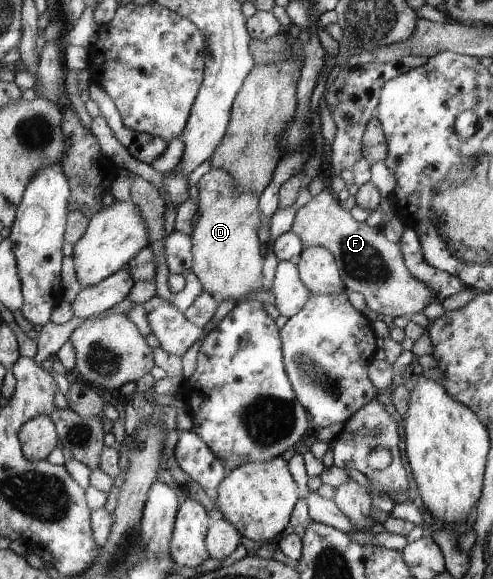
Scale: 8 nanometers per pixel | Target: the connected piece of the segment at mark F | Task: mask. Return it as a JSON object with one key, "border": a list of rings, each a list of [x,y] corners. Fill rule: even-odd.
{"border":[[[325,187],[295,213],[291,231],[300,237],[305,248],[320,246],[335,254],[346,289],[362,293],[369,311],[386,317],[410,317],[437,301],[424,282],[412,277],[401,249],[386,239],[383,228],[354,220],[349,211],[340,207],[330,187]]]}

